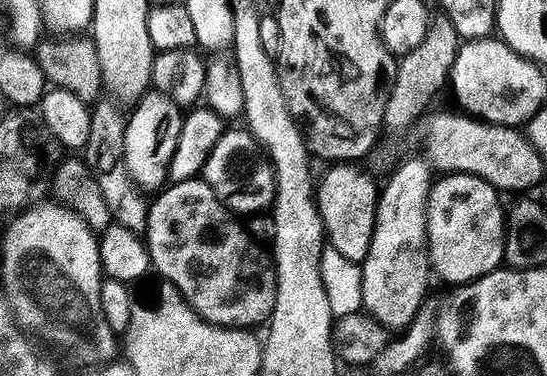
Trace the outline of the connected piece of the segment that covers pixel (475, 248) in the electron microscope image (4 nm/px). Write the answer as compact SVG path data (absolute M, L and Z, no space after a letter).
M441 173L420 192L424 262L437 282L457 281L493 268L505 248L505 198L477 173Z

